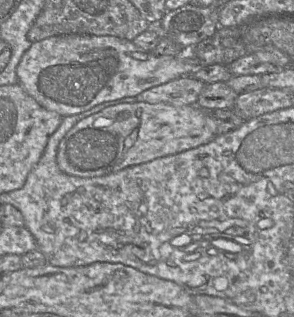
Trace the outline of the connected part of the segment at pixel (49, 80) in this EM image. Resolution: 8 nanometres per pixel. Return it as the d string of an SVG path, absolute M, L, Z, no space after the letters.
M69 34L49 37L32 43L22 56L17 78L23 89L42 107L57 112L62 117L87 111L95 105L124 97L137 96L152 87L191 75L198 67L193 49L182 50L177 56L156 55L138 48L133 41L115 36Z

